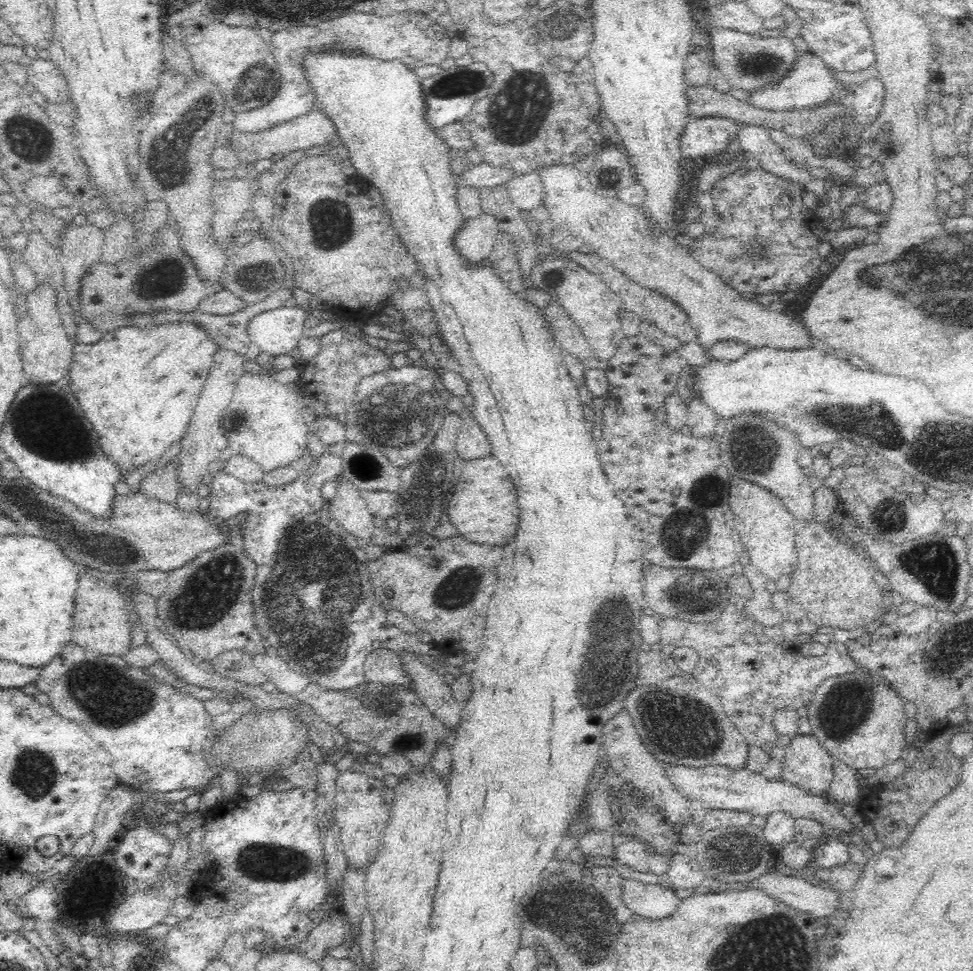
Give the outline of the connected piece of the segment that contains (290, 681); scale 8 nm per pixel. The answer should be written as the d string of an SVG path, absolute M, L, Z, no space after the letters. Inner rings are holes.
M265 652L253 657L254 665L270 681L269 688L276 693L283 693L296 699L311 683L304 674L294 672L278 655L268 655Z

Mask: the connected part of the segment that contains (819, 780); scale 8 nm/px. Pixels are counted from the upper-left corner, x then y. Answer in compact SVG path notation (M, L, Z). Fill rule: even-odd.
M810 735L790 739L782 758L782 781L790 783L813 796L824 795L834 778L833 756L822 743Z

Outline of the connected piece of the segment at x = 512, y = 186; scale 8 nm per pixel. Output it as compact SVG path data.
M536 171L510 180L506 184L506 190L510 192L510 198L514 200L514 204L522 210L534 210L542 206L542 198L546 195L542 178Z

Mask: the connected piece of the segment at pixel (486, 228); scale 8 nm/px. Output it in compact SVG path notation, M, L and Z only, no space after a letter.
M480 214L461 224L454 236L454 245L467 264L480 264L491 256L499 232L494 216Z

